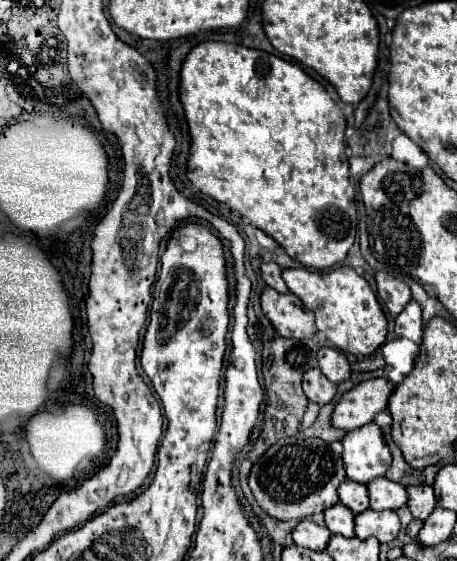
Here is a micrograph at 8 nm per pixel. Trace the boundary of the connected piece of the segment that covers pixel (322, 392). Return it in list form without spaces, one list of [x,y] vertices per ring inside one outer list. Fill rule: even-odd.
[[[312,368],[312,370],[306,370],[304,376],[302,376],[302,390],[304,394],[308,396],[310,402],[316,402],[316,404],[326,404],[326,402],[332,402],[334,394],[336,394],[336,384],[330,382],[318,368]]]

